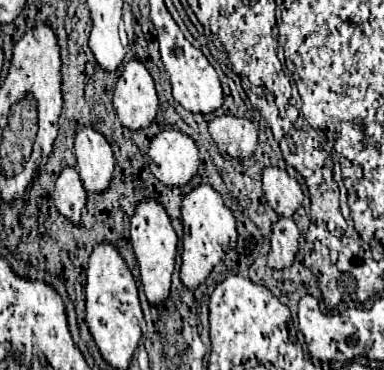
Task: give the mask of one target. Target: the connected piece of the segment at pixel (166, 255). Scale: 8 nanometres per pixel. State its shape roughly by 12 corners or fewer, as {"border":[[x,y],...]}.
{"border":[[155,198],[131,216],[149,304],[169,296],[177,234]]}

